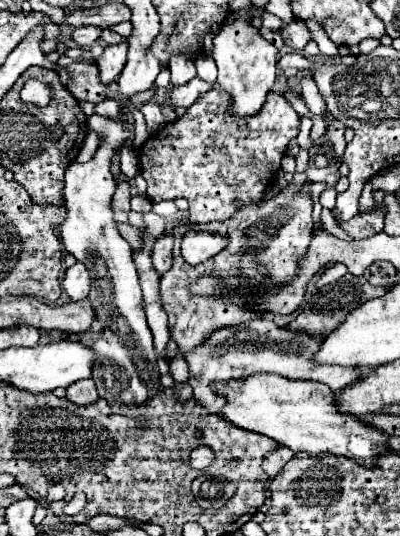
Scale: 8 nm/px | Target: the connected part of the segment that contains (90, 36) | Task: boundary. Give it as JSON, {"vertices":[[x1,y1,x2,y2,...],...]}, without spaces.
{"vertices":[[86,27,86,29,76,29,72,33,72,41,80,47,88,47,88,45,94,45,100,37,100,29,92,29,92,27]]}

